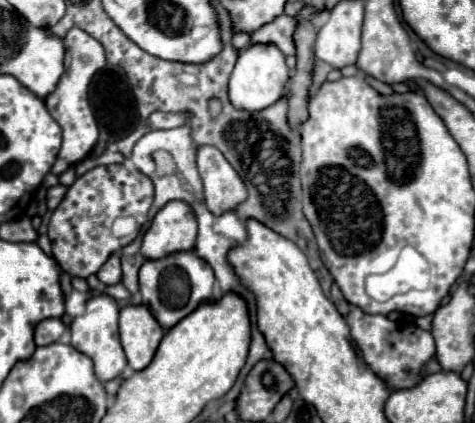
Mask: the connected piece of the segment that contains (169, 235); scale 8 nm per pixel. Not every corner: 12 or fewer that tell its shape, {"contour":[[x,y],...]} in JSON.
{"contour":[[189,205],[159,209],[143,237],[145,259],[195,247]]}

